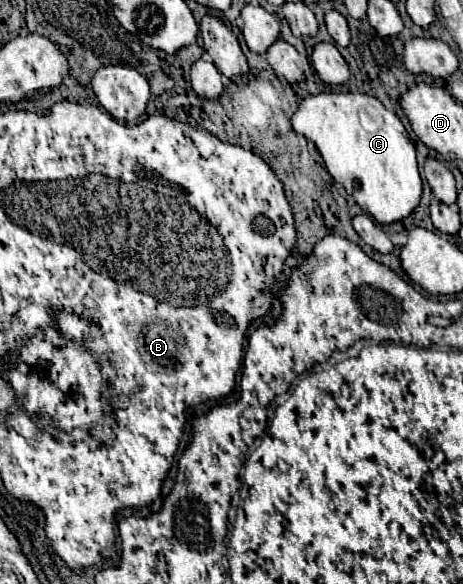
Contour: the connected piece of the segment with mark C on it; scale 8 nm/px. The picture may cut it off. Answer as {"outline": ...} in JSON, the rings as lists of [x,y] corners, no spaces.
{"outline":[[[319,92],[307,96],[291,118],[293,130],[315,142],[325,168],[379,224],[409,216],[421,198],[415,146],[401,120],[377,98],[361,92]]]}

